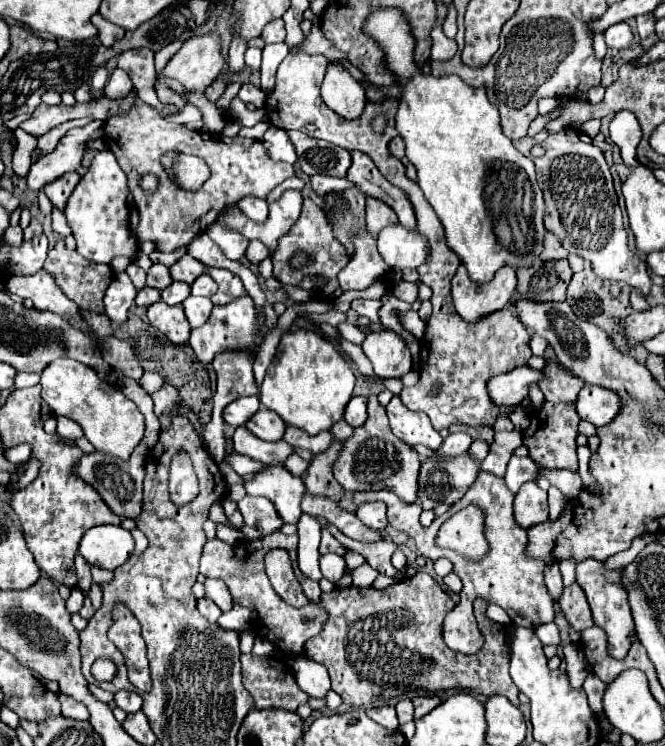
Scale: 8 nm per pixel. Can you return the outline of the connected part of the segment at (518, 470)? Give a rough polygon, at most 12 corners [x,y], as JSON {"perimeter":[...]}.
{"perimeter":[[512,456],[504,482],[512,494],[536,480],[538,466],[530,458]]}

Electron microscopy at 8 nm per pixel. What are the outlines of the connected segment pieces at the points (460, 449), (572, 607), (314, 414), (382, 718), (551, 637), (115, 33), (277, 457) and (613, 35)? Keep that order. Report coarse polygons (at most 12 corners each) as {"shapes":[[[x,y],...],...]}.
{"shapes":[[[466,432],[450,434],[442,442],[446,456],[464,454],[472,440]],[[578,584],[564,586],[558,598],[574,630],[594,624]],[[314,330],[286,332],[260,402],[308,434],[366,422],[354,372]],[[394,706],[368,708],[370,718],[384,728],[398,728]],[[554,622],[536,628],[542,644],[560,644],[560,634]],[[100,14],[92,16],[98,38],[112,46],[120,36],[120,26],[110,24]],[[236,428],[234,450],[266,465],[292,454],[284,440],[264,442]],[[626,22],[606,30],[608,48],[626,48],[632,30]]]}

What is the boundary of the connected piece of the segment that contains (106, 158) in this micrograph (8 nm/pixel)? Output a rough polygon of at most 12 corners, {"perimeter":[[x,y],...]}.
{"perimeter":[[110,150],[70,194],[76,252],[108,264],[136,254],[126,174]]}

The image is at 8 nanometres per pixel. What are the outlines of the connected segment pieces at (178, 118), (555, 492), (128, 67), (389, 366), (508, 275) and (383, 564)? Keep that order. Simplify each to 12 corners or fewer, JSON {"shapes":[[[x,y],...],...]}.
{"shapes":[[[191,104],[181,114],[167,115],[170,122],[186,124],[202,120],[201,112]],[[550,486],[550,522],[556,522],[568,500],[558,488]],[[149,48],[119,54],[117,67],[134,82],[136,96],[156,110],[154,54]],[[370,332],[362,348],[378,378],[412,368],[396,332]],[[458,266],[452,278],[456,312],[466,322],[506,308],[516,270],[506,266],[486,286]],[[334,525],[330,533],[346,548],[362,554],[366,562],[384,576],[400,574],[390,556],[396,542],[366,546],[354,542]]]}

